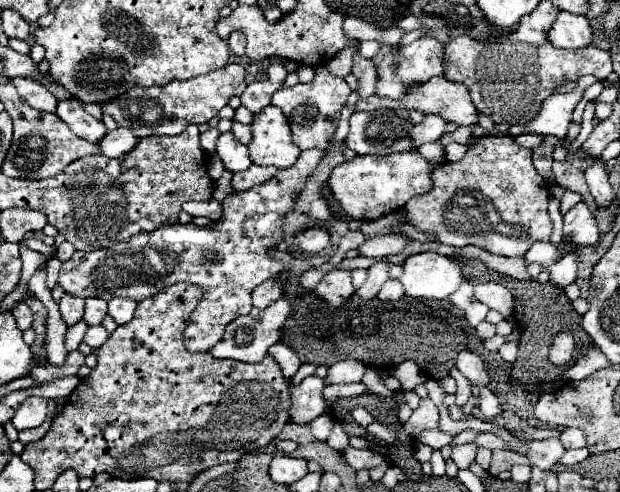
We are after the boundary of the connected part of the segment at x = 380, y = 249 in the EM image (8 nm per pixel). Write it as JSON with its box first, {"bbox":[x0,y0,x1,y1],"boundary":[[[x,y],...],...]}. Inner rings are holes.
{"bbox":[357,235,409,257],"boundary":[[[403,235],[375,237],[373,241],[365,241],[363,245],[359,245],[357,255],[359,257],[385,257],[385,255],[399,253],[407,243],[409,243],[409,239]]]}

